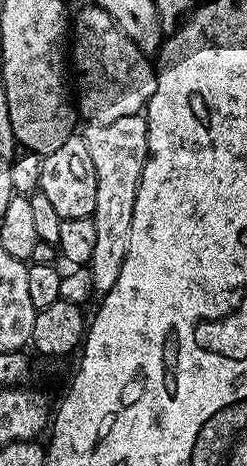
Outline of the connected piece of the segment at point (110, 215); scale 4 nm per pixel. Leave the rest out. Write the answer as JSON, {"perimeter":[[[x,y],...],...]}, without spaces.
{"perimeter":[[[142,113],[124,115],[113,123],[85,126],[80,136],[88,146],[92,164],[96,167],[96,247],[92,251],[89,271],[94,292],[104,295],[112,291],[112,283],[120,279],[120,267],[128,255],[128,235],[132,231],[132,207],[136,207],[136,191],[140,187],[140,175],[148,155],[148,125]]]}

